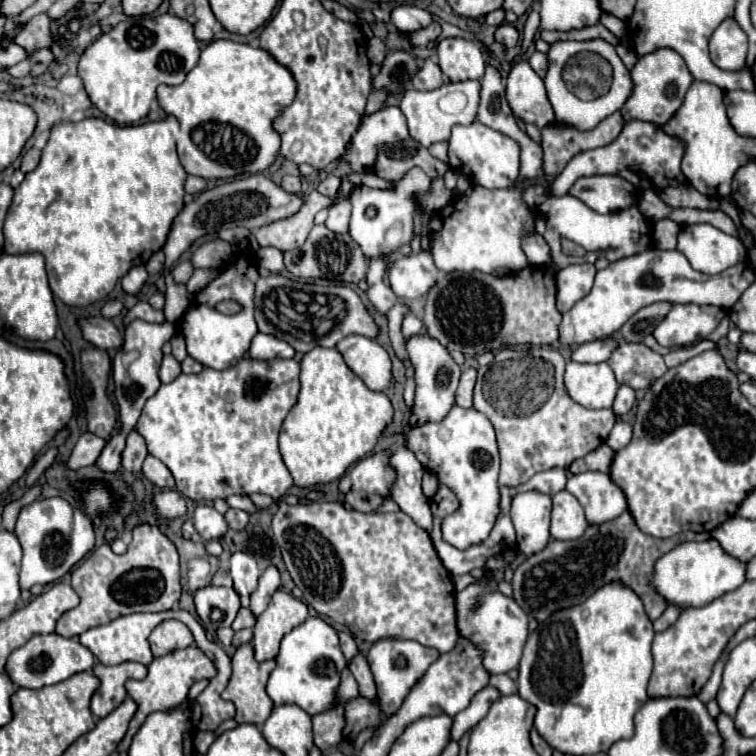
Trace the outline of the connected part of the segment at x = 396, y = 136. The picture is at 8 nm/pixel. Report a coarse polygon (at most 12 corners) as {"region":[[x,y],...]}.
{"region":[[397,106],[365,116],[347,144],[353,172],[373,172],[377,148],[407,140]]}

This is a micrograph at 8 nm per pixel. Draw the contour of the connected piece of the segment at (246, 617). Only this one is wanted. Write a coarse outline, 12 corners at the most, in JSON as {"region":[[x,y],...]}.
{"region":[[241,608],[233,630],[253,628],[255,616],[249,608]]}

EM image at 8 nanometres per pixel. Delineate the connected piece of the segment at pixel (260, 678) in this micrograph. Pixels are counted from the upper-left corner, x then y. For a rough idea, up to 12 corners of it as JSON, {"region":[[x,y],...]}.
{"region":[[253,646],[233,654],[223,698],[239,724],[261,726],[273,700],[265,692],[275,662],[257,662]]}

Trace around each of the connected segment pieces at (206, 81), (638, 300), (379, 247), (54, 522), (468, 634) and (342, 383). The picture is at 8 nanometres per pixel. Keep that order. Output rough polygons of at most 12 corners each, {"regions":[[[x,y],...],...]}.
{"regions":[[[231,40],[157,88],[185,172],[217,180],[275,162],[293,74]],[[645,250],[597,270],[563,314],[559,342],[611,336],[643,306],[729,310],[755,272],[709,276],[677,250]],[[409,170],[391,190],[357,186],[349,234],[367,258],[409,244],[417,194]],[[59,496],[21,508],[23,590],[59,580],[95,546]],[[489,582],[457,592],[457,628],[489,674],[519,666],[527,614]],[[335,348],[301,360],[279,450],[295,486],[339,480],[393,422]]]}

